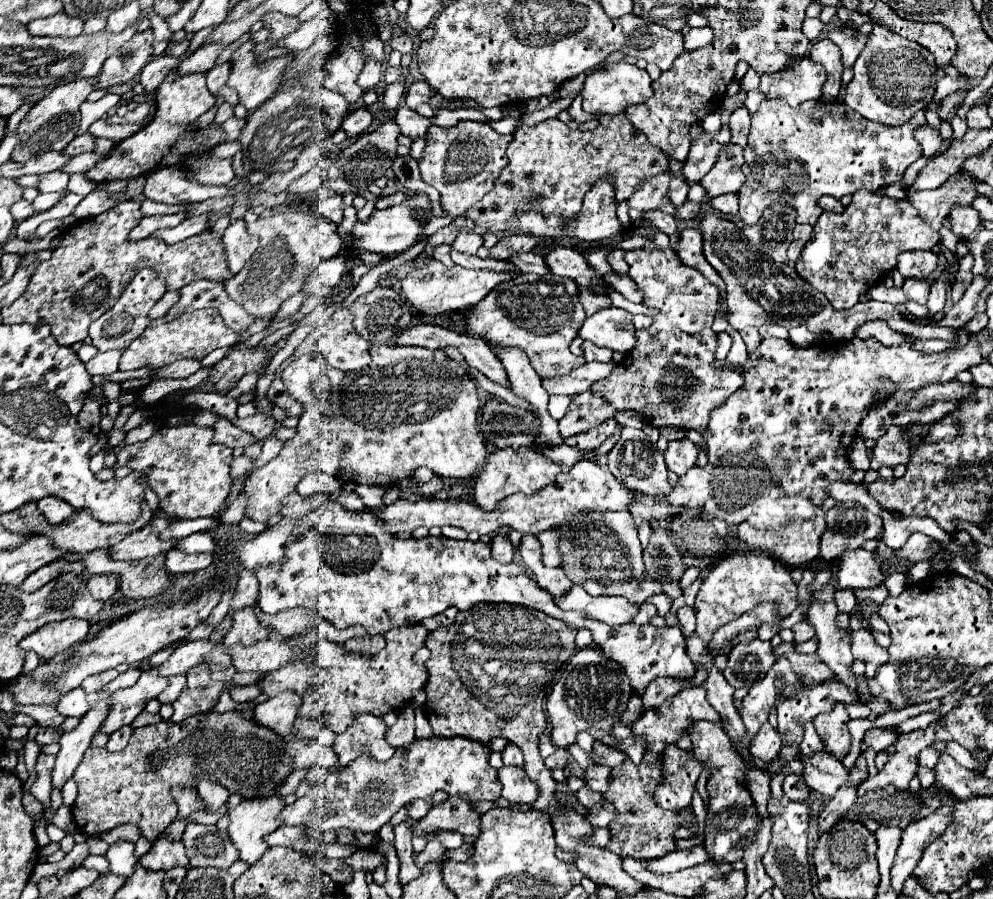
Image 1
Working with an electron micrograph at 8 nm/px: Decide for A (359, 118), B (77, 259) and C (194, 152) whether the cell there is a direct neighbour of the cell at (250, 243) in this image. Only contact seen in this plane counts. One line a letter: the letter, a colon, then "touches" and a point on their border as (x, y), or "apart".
A: apart
B: touches (226, 256)
C: apart

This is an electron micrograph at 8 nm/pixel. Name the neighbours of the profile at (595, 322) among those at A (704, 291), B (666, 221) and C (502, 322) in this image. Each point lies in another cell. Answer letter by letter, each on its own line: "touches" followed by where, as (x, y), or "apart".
A: touches (635, 343)
B: apart
C: touches (581, 326)

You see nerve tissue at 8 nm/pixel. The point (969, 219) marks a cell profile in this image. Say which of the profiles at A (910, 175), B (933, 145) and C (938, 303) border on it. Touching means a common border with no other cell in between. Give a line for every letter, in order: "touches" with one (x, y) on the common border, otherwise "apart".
A: apart
B: apart
C: apart

